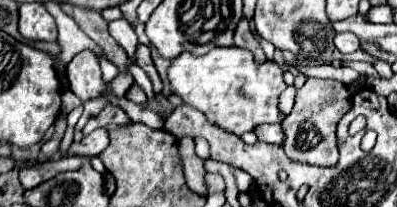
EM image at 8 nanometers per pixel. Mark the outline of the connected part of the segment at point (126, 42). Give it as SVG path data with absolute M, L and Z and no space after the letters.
M117 19L117 21L111 21L109 23L109 33L125 49L127 57L131 61L135 61L135 51L137 51L137 45L139 45L137 35L135 35L135 29L125 19Z

